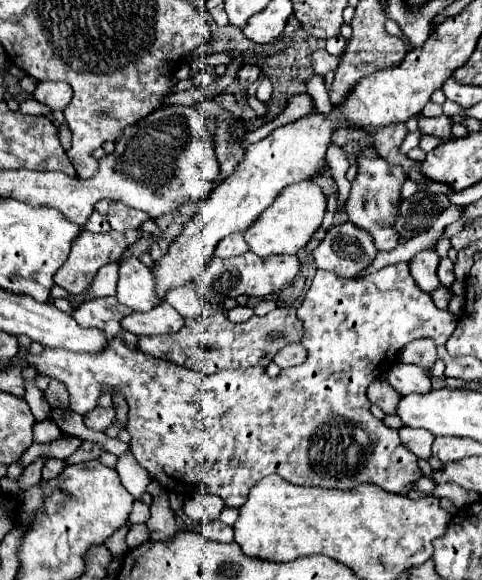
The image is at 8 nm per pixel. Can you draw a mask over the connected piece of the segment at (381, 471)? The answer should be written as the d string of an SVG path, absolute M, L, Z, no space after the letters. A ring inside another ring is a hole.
M408 262L384 266L374 274L352 280L318 270L296 316L304 324L302 346L308 350L308 358L298 368L280 370L276 378L270 378L264 368L218 370L206 376L198 370L150 358L142 350L128 346L120 336L108 342L98 354L44 346L40 354L26 354L24 362L34 368L36 374L62 382L70 394L70 408L82 416L98 406L102 394L124 396L130 408L126 430L132 436L130 448L138 466L156 482L166 482L166 476L182 482L188 478L188 482L198 484L204 494L220 496L226 508L240 508L246 502L248 490L270 474L280 474L298 486L350 490L360 484L376 484L392 494L402 492L408 482L420 480L418 458L402 444L398 430L384 426L382 420L372 416L366 388L392 366L396 352L408 342L432 338L438 346L446 344L458 318L438 310L432 298L416 286ZM346 436L368 436L366 452L346 452Z

